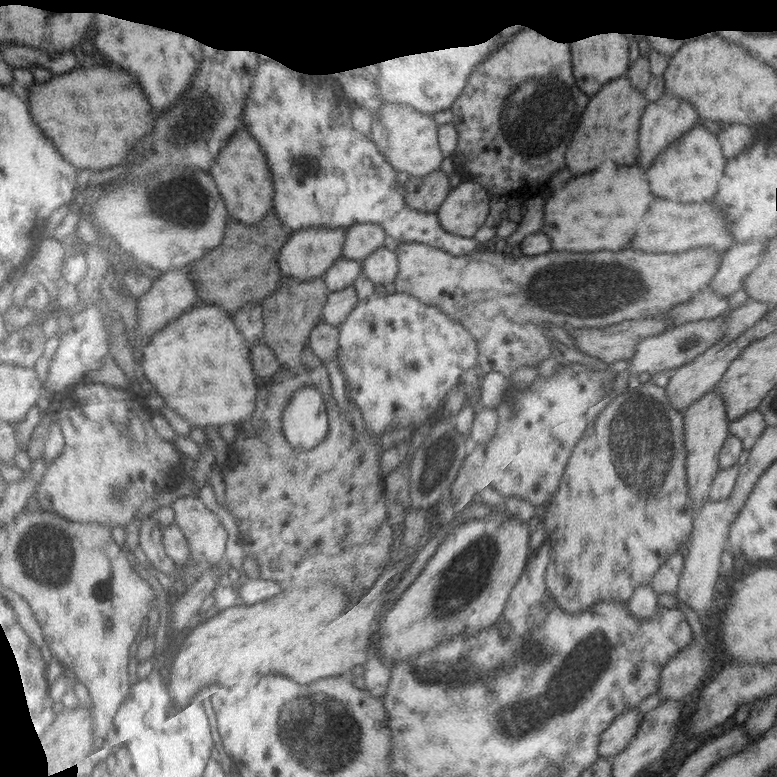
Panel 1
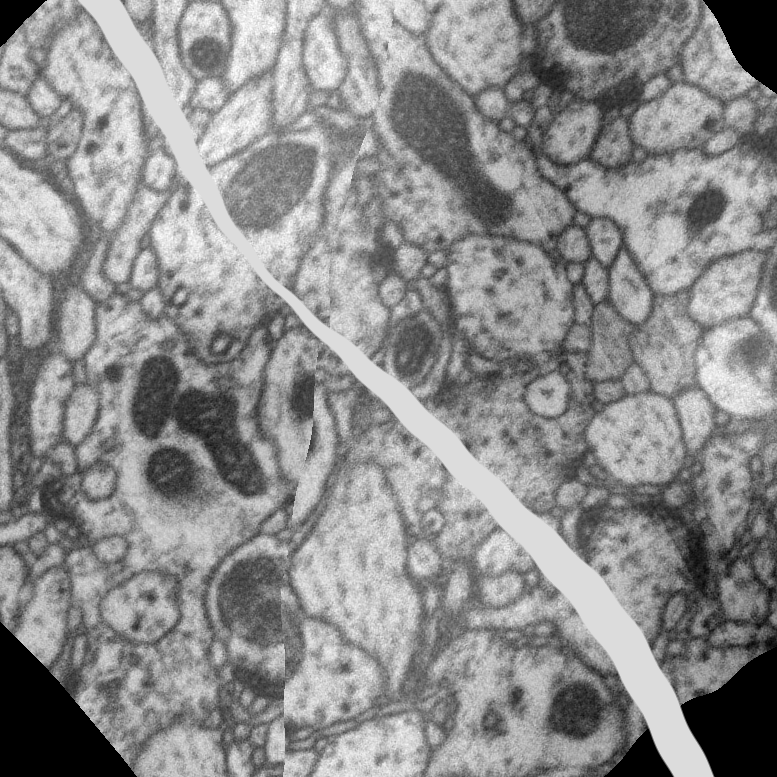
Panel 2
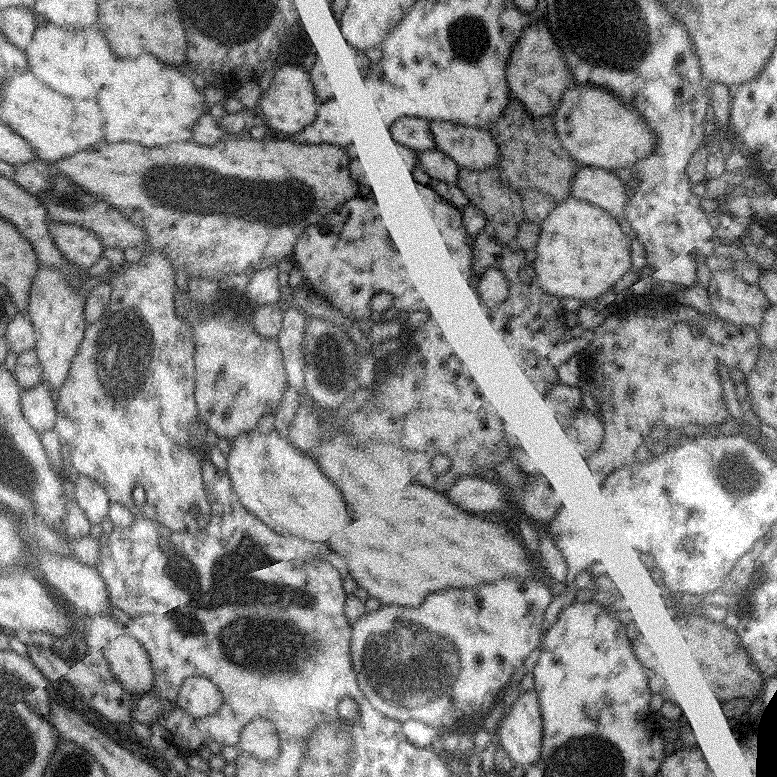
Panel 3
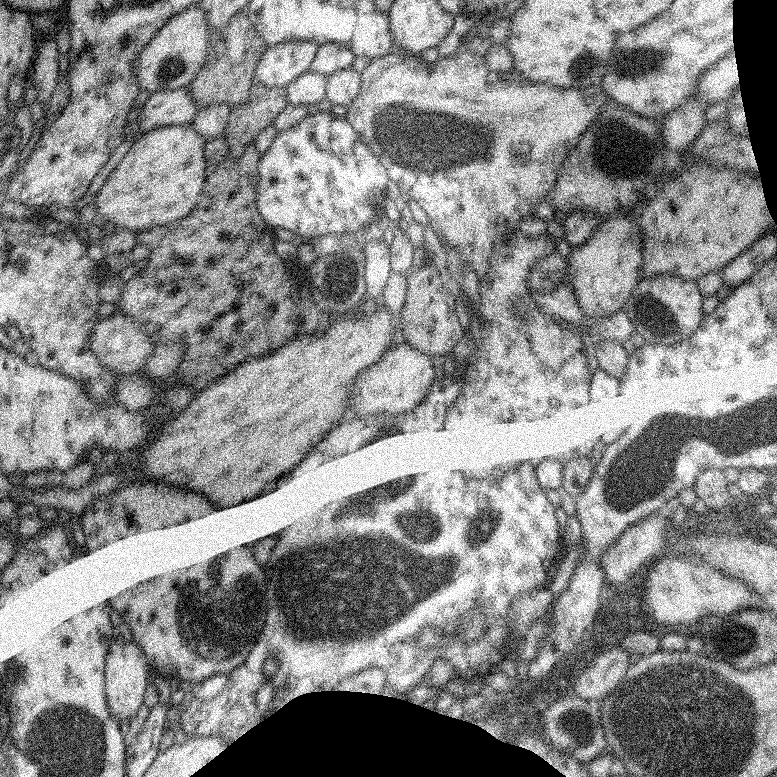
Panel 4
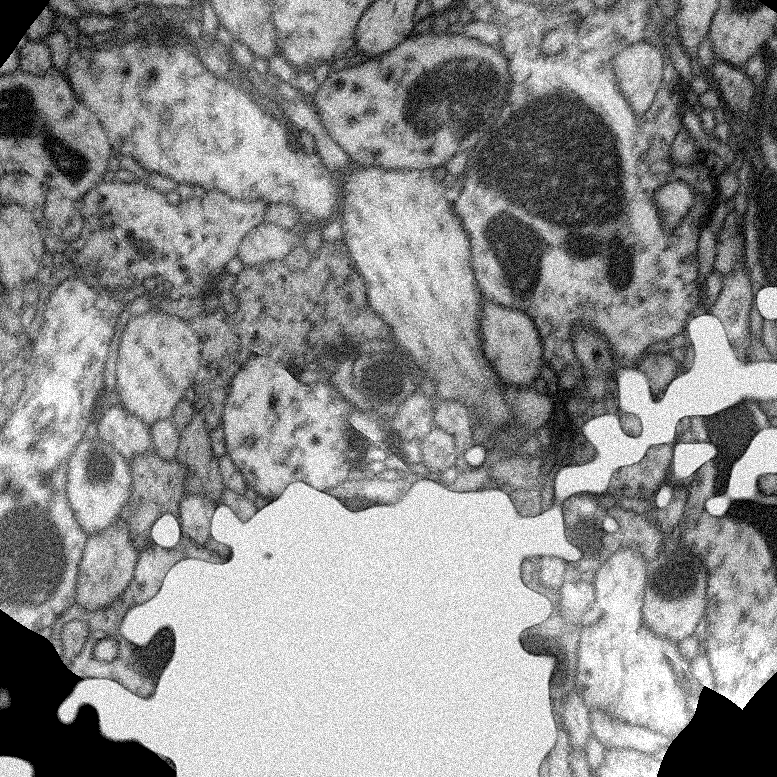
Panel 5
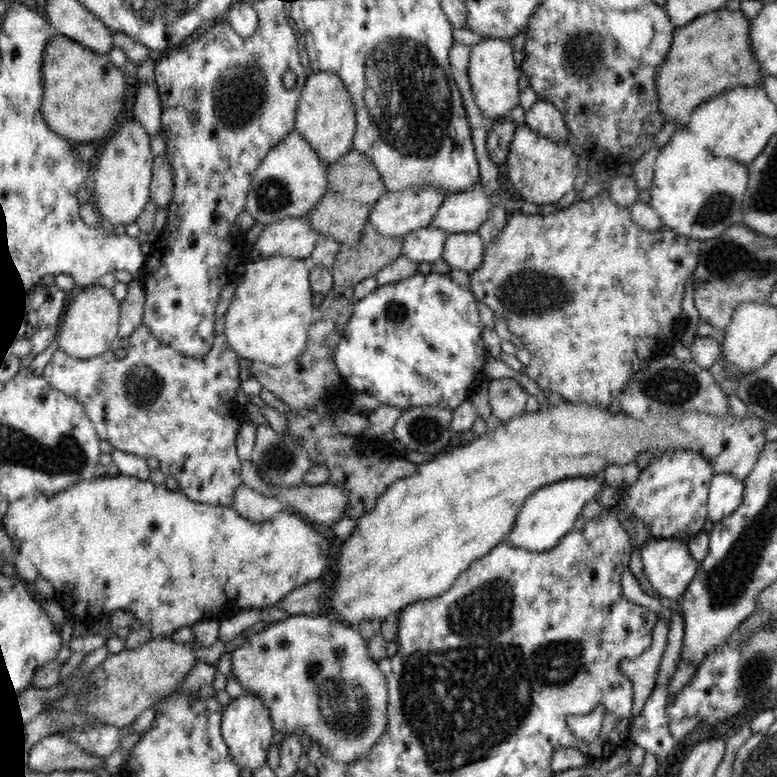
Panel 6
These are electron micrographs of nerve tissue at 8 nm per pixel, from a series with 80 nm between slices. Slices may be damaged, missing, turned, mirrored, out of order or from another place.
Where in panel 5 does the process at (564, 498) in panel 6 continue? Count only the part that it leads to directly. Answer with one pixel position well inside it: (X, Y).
(513, 345)

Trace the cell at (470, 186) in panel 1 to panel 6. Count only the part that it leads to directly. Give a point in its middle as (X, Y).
(542, 172)

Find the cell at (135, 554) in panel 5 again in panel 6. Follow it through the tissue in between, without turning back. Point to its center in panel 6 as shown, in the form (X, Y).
(326, 116)

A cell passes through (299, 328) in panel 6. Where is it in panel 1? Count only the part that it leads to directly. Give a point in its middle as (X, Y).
(206, 370)

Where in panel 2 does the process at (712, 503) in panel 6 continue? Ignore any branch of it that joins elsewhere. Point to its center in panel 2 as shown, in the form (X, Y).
(157, 171)

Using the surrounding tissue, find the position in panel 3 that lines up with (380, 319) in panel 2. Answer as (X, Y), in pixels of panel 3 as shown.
(275, 355)

